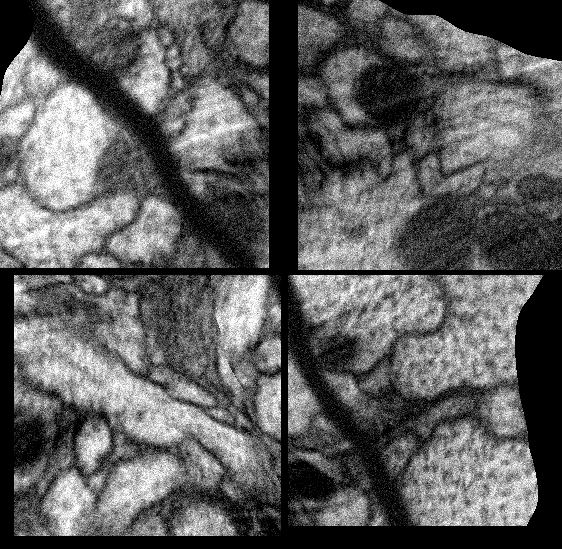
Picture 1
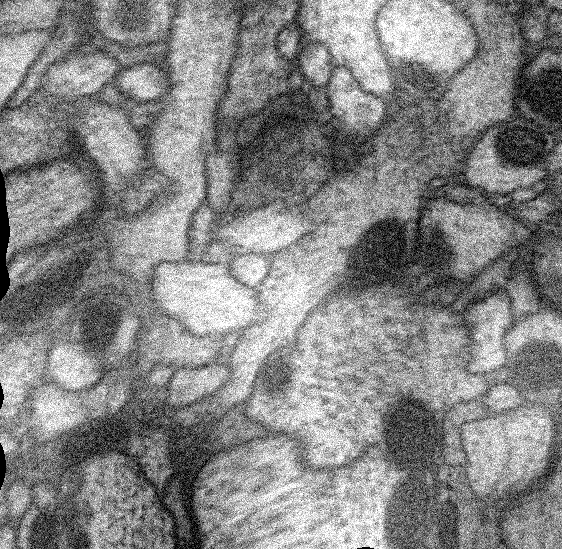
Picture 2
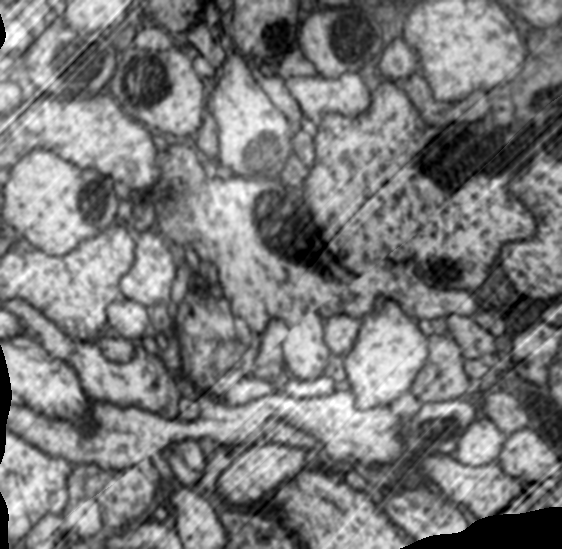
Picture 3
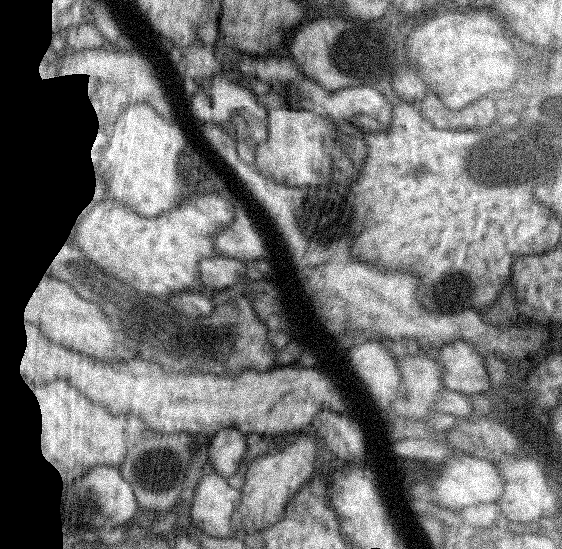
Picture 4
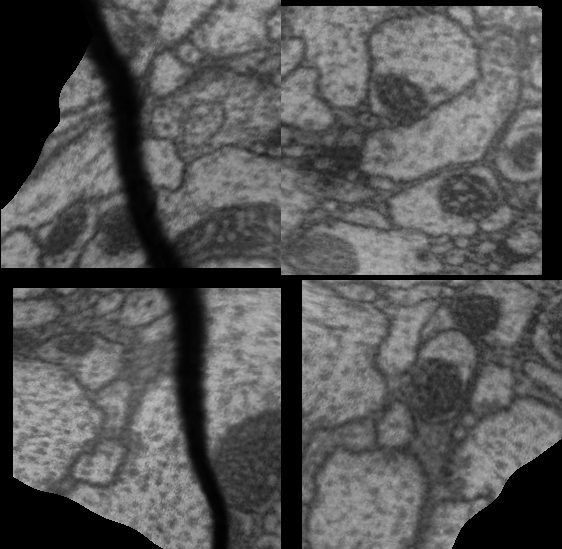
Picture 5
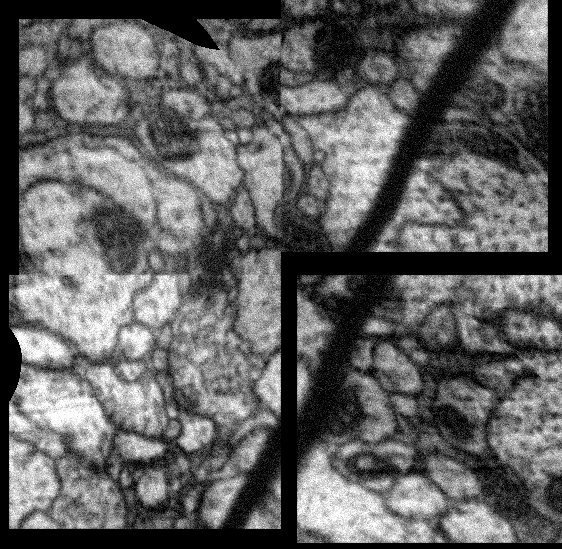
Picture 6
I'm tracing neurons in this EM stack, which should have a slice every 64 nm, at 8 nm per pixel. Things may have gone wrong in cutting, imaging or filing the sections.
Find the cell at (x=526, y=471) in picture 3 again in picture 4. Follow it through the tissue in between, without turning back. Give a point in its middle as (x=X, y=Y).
(x=528, y=497)

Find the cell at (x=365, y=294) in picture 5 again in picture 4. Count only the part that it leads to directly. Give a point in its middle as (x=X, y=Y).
(x=358, y=149)

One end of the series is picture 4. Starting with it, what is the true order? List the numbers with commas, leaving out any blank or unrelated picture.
4, 1, 2, 3, 5, 6

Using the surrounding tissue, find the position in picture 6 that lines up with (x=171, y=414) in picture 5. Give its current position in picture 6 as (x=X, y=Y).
(x=467, y=284)

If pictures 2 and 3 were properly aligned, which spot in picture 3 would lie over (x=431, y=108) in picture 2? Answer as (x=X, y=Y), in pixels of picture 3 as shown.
(x=124, y=183)

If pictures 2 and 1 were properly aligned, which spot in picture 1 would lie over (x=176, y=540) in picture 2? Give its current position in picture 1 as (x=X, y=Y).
(x=460, y=416)

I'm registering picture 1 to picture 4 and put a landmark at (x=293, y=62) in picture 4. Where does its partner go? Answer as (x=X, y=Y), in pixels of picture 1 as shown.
(x=319, y=83)

